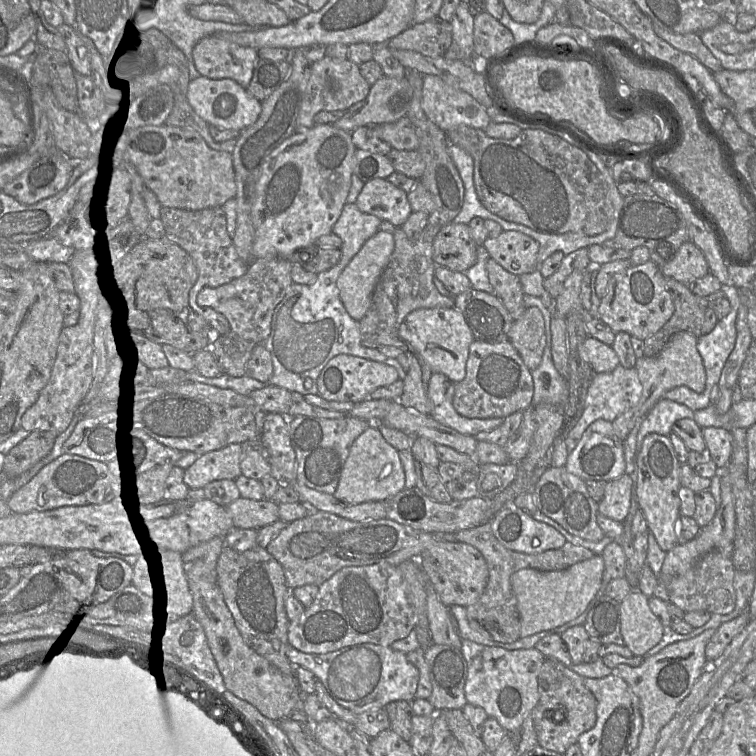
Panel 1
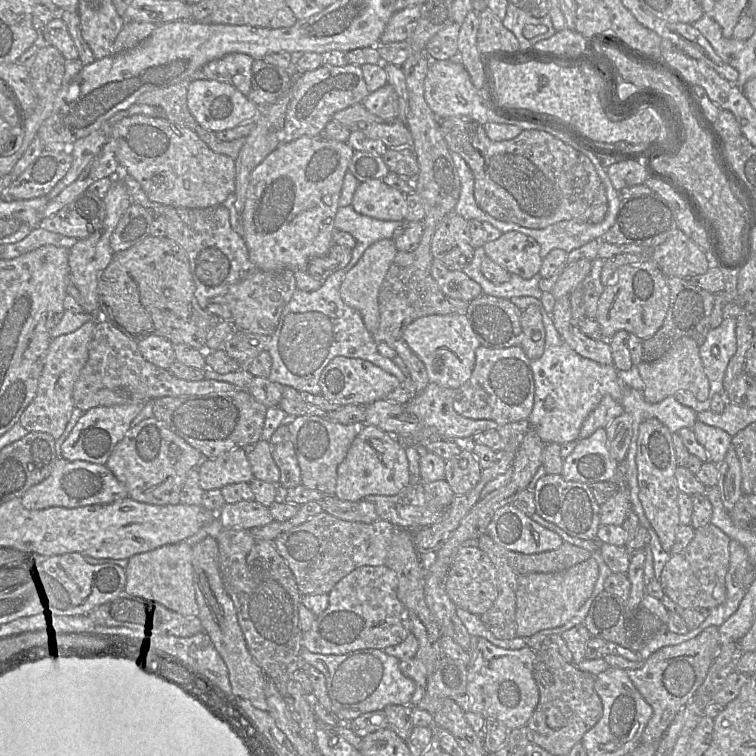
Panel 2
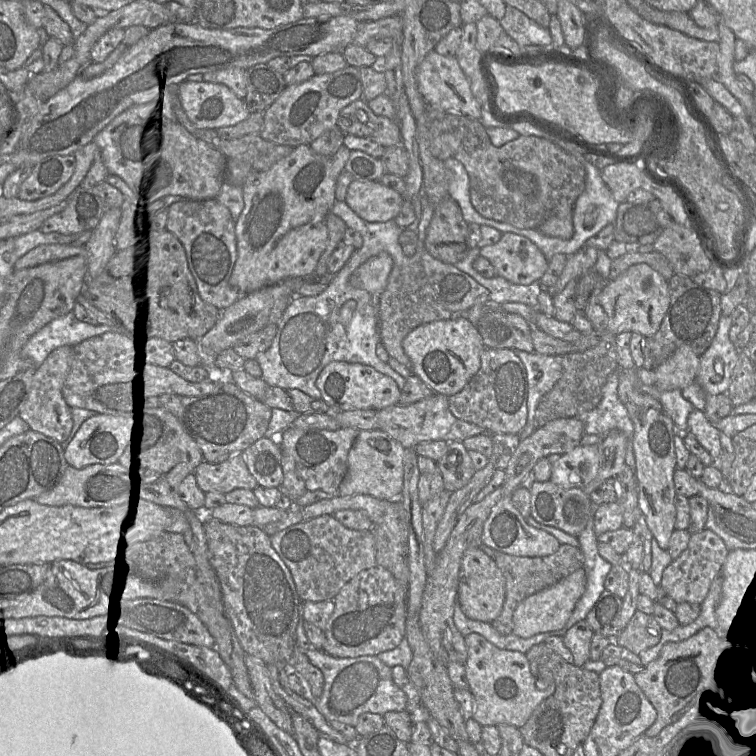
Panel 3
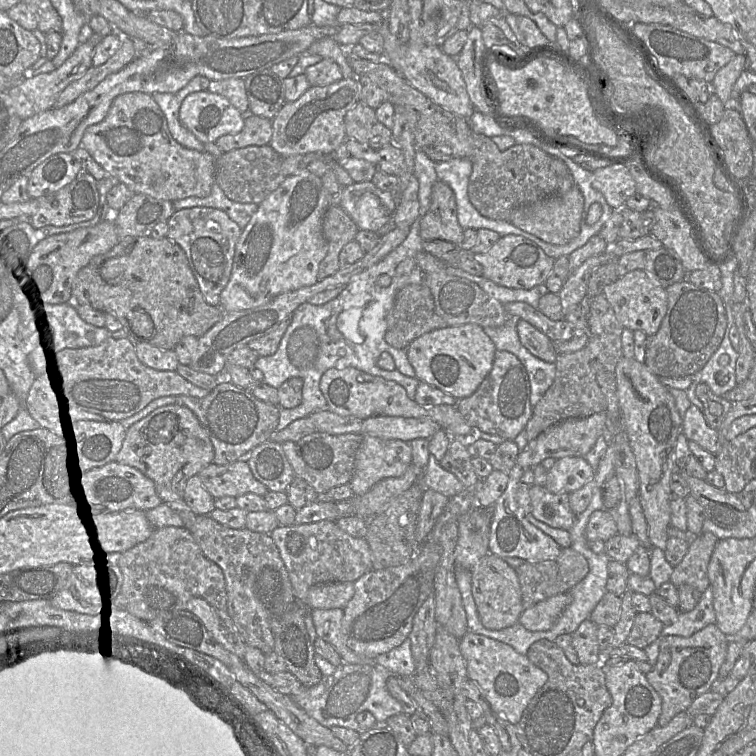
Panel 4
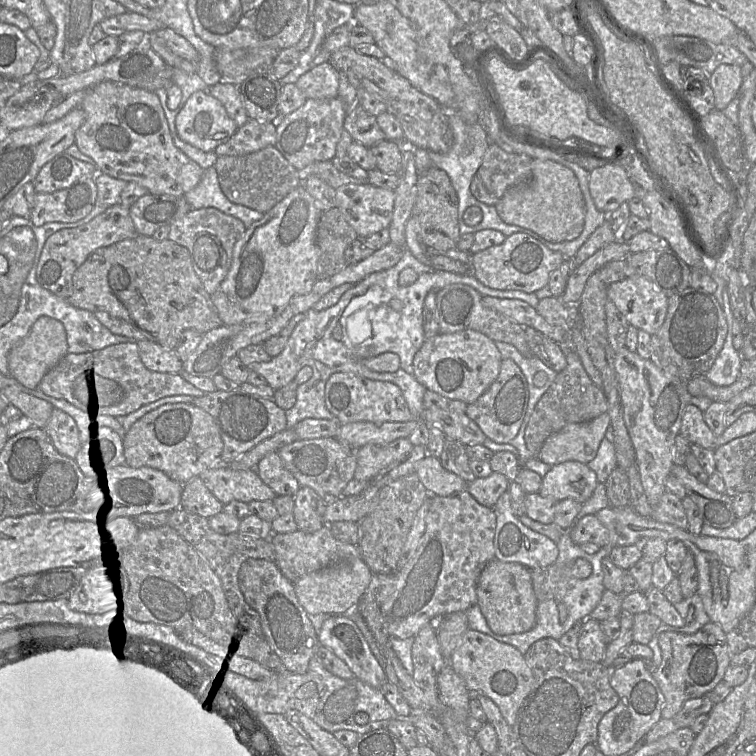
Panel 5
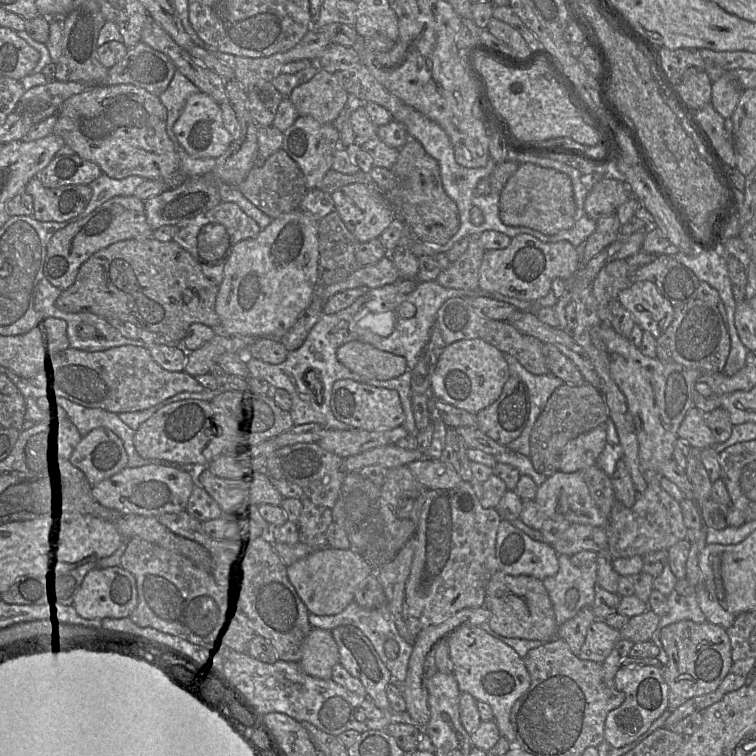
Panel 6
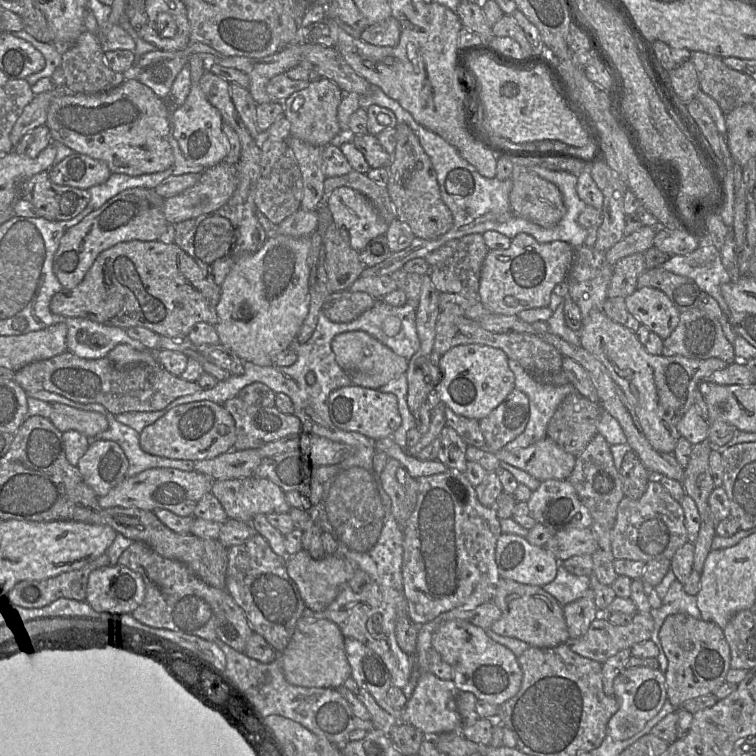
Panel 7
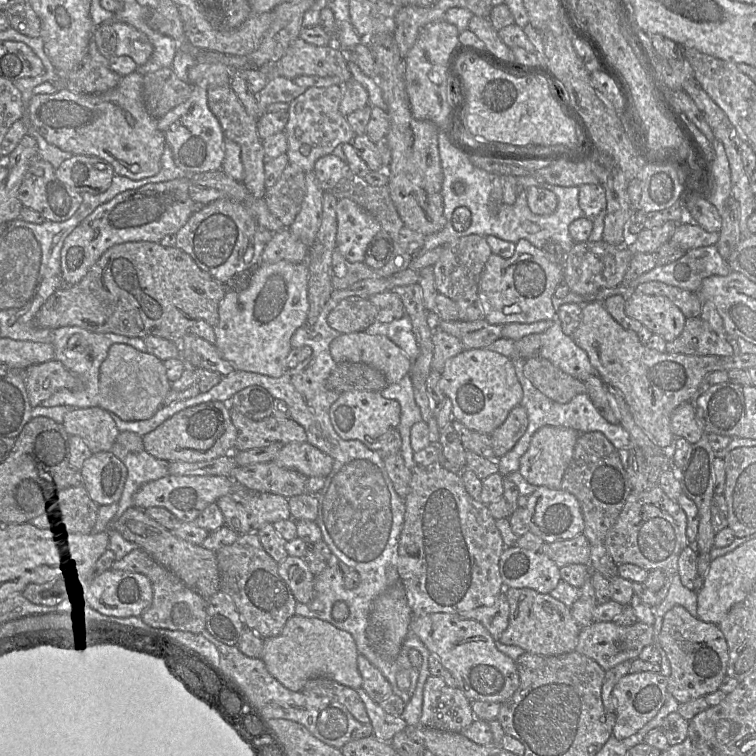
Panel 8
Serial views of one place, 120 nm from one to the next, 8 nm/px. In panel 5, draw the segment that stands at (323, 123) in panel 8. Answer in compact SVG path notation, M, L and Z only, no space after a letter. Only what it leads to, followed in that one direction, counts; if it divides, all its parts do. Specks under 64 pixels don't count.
M329 62L312 68L295 84L306 99L329 100L338 96L338 74Z

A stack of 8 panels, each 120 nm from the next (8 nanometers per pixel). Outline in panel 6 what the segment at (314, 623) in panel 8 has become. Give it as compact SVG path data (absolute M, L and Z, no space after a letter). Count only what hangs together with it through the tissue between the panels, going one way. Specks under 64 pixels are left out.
M312 628L301 646L300 668L312 677L329 680L339 660L338 646L331 631Z

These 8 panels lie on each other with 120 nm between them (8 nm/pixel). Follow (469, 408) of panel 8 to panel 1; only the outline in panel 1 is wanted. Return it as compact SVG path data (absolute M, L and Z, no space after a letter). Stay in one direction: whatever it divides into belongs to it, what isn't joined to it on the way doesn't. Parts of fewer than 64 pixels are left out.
M456 307L414 310L401 323L399 335L422 356L433 373L441 373L454 383L465 378L469 348L475 339L463 314Z

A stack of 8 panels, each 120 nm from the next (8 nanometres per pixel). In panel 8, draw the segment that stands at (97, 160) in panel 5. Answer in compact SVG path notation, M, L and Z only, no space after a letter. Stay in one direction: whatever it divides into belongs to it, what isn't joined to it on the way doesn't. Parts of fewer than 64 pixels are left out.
M138 72L123 76L113 89L101 94L82 94L67 87L54 94L33 95L29 101L28 113L31 126L50 144L73 155L97 156L107 161L116 175L132 180L155 176L161 170L161 157L165 151L166 139L158 128L158 119L152 117L143 100L143 75Z

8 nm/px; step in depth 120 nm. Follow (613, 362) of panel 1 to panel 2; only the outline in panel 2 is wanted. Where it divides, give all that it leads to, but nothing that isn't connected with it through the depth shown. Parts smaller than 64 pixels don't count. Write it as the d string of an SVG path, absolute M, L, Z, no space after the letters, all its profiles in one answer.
M570 326L562 335L563 340L580 356L602 365L612 365L612 351L609 341L586 336L578 327Z

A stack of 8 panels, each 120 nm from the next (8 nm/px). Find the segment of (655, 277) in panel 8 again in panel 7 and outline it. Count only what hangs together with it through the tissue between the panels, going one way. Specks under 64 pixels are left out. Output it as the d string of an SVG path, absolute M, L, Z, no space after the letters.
M701 239L701 245L685 255L672 255L661 267L677 275L692 279L701 291L708 293L719 304L724 314L729 313L720 287L732 280L725 270L719 250Z

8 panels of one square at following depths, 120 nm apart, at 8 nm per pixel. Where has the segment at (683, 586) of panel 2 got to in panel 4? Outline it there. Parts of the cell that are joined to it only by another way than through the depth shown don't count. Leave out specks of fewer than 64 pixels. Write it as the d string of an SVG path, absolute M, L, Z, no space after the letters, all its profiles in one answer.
M711 532L702 533L693 538L683 560L673 569L670 582L677 588L689 585L700 593L709 587L707 568L718 542Z

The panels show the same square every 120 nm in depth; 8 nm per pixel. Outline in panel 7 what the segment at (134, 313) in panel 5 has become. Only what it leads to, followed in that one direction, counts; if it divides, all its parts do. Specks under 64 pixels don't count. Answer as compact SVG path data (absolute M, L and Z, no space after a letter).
M132 240L102 251L81 283L52 297L50 310L57 315L85 318L125 330L145 327L160 336L187 340L196 323L216 325L220 296L221 286L211 281L196 261L175 243Z

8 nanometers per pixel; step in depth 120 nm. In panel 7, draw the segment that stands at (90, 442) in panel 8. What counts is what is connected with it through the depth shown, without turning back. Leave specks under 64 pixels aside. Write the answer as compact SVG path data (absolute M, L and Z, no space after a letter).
M60 403L51 404L51 414L48 419L62 433L74 430L84 434L89 439L94 439L108 428L108 421L104 414Z

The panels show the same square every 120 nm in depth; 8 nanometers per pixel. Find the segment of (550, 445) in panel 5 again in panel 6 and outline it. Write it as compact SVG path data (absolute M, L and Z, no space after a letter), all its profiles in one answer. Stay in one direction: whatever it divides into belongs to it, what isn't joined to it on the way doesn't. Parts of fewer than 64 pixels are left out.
M604 423L570 440L561 451L559 471L573 473L595 465L607 443L606 430Z

